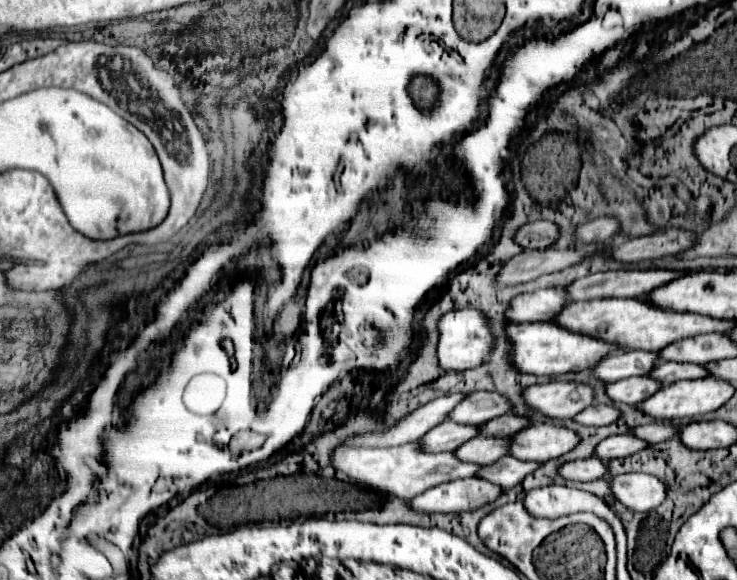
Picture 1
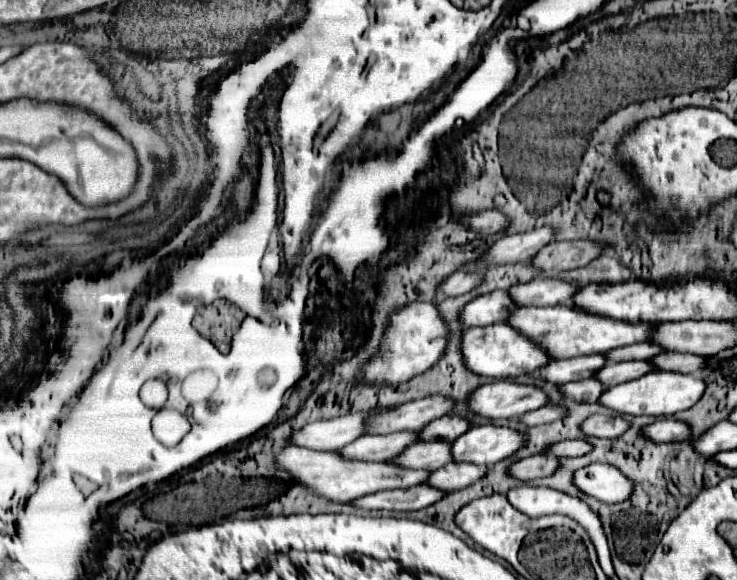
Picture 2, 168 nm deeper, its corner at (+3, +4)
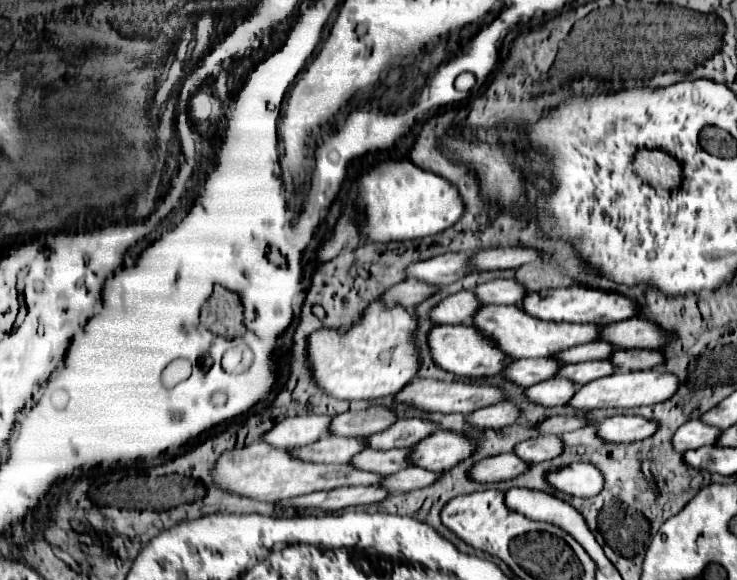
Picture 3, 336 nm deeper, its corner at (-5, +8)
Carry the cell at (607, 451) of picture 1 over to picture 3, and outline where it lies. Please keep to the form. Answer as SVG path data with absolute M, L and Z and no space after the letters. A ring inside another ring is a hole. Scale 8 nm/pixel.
M539 435L515 447L515 453L527 463L541 463L555 459L559 451L563 451L563 441L557 435Z

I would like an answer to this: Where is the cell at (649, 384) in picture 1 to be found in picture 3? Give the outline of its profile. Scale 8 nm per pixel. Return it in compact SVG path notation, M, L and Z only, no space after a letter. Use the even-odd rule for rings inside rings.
M553 377L549 381L541 381L537 385L531 385L529 389L525 389L525 395L539 405L567 405L567 399L571 399L571 395L575 395L575 391L579 389L577 383L571 383L569 379L559 379Z

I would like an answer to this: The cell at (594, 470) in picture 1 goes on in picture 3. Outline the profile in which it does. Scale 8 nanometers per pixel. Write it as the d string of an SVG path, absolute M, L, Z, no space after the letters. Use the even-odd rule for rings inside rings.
M503 453L503 455L495 455L495 457L487 457L483 461L479 461L473 471L471 477L475 481L509 481L519 477L523 471L527 471L527 467L531 467L529 463L523 463L515 453Z

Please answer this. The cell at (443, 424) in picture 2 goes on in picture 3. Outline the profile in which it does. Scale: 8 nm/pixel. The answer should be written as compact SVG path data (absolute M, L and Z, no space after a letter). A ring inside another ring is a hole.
M399 419L395 425L391 425L387 431L371 435L367 439L369 447L375 449L393 449L393 447L415 447L419 439L425 439L427 435L433 435L439 431L439 425L431 419Z

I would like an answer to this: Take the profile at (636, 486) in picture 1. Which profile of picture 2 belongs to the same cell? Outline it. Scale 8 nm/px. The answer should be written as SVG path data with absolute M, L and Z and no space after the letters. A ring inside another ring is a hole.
M593 463L573 473L573 483L585 495L591 495L603 503L619 503L631 495L631 481L605 463Z

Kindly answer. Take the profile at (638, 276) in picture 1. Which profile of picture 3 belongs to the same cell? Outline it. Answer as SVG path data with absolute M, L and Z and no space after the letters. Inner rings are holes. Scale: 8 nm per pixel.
M493 279L493 281L487 281L479 287L475 287L475 295L479 297L481 303L489 305L489 303L495 303L495 305L521 305L523 299L529 295L527 287L515 279Z

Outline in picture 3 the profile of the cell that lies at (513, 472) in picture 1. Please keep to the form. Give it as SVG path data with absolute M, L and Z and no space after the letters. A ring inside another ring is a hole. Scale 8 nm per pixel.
M409 467L405 471L397 471L395 475L389 475L389 479L383 481L383 487L387 487L389 491L407 493L413 489L429 487L431 483L435 483L435 479L439 479L439 475L441 475L441 471L427 471L423 467Z

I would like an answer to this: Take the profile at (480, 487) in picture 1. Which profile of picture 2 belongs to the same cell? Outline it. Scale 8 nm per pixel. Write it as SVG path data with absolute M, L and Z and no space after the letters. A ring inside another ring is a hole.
M415 485L407 489L389 489L371 493L359 499L349 501L349 505L357 509L385 509L385 511L417 511L423 507L429 507L431 503L439 501L443 493L439 489L427 487L427 485Z

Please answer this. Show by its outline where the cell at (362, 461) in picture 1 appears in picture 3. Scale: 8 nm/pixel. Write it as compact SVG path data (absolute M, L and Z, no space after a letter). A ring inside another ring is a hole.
M255 441L249 447L225 451L223 457L217 461L215 469L215 483L221 489L259 499L259 501L283 501L283 499L295 499L307 493L317 491L331 491L337 487L349 487L349 485L379 485L385 481L387 475L371 473L347 465L325 465L325 463L307 463L303 459L295 459L289 449L283 447L271 447L269 443Z

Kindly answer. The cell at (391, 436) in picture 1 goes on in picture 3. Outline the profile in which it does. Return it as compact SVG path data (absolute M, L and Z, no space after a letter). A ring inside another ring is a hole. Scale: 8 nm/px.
M295 415L279 421L271 431L267 431L261 441L275 445L275 447L285 447L285 449L295 449L295 447L305 447L311 445L327 435L331 435L331 415Z

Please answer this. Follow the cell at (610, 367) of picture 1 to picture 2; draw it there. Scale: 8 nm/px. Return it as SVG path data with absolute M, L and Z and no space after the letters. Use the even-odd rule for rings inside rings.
M583 355L583 357L573 357L573 359L561 359L561 361L553 359L541 367L541 377L549 383L561 385L575 379L587 379L589 375L599 371L599 367L603 365L605 365L603 355Z

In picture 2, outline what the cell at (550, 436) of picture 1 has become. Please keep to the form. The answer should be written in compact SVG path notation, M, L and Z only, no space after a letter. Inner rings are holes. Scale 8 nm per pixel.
M495 425L471 427L451 443L453 463L491 465L497 463L523 445L523 435Z

